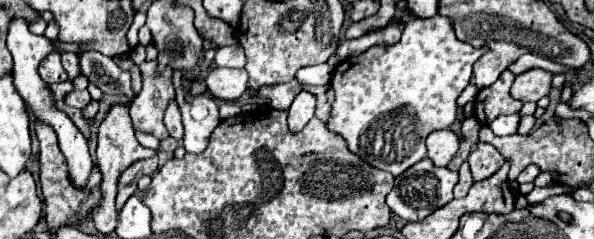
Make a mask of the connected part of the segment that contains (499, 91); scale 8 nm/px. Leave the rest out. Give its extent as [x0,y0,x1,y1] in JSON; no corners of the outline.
[474,69,522,123]

